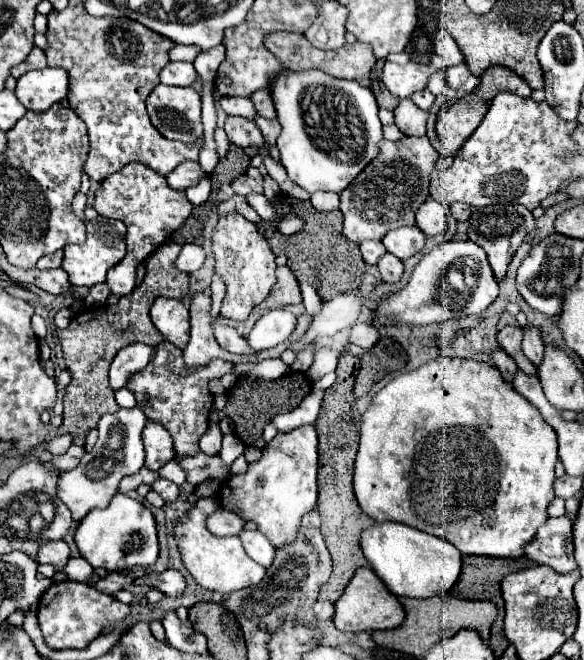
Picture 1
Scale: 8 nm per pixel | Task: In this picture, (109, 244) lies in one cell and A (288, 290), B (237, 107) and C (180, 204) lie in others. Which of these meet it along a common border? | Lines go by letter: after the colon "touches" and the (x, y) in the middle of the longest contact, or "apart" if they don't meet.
A: apart
B: apart
C: touches (125, 240)

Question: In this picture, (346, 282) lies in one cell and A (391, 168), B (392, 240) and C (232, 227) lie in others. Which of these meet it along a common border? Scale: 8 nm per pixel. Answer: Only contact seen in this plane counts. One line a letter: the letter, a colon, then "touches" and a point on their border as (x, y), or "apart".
A: touches (342, 229)
B: apart
C: touches (270, 247)

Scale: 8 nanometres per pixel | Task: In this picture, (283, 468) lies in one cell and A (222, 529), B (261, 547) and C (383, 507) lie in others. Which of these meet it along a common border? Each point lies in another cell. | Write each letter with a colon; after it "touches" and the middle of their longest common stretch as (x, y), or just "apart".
A: touches (233, 511)
B: touches (267, 537)
C: apart

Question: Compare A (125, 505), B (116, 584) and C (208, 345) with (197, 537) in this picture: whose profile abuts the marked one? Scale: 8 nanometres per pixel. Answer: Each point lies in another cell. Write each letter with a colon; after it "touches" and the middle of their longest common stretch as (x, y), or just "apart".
A: apart
B: apart
C: apart

